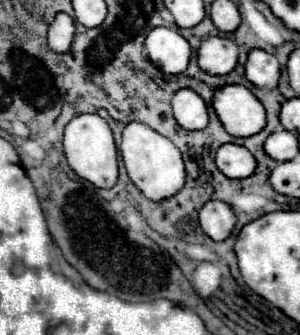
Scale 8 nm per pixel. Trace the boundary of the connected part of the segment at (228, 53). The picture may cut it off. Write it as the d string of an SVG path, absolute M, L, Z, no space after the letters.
M210 37L198 49L198 65L210 75L228 75L238 63L238 47L230 39Z

